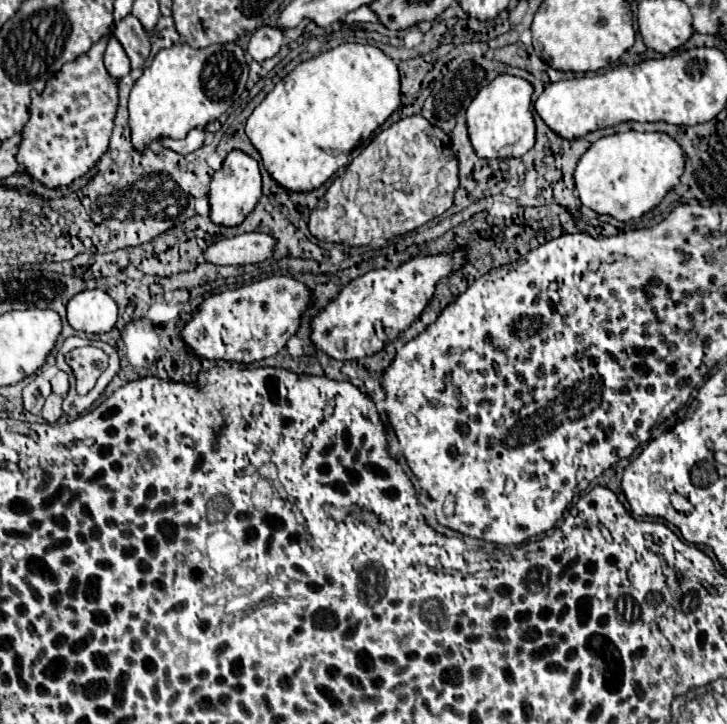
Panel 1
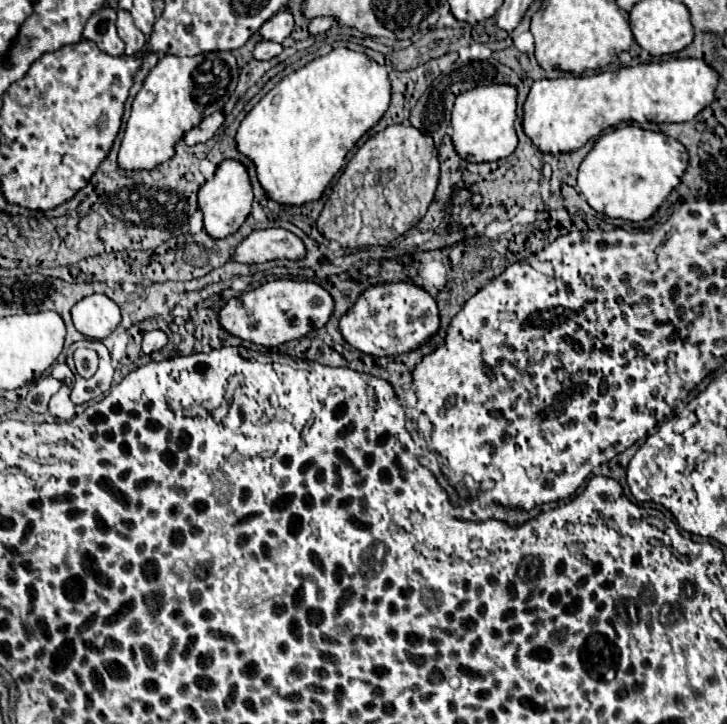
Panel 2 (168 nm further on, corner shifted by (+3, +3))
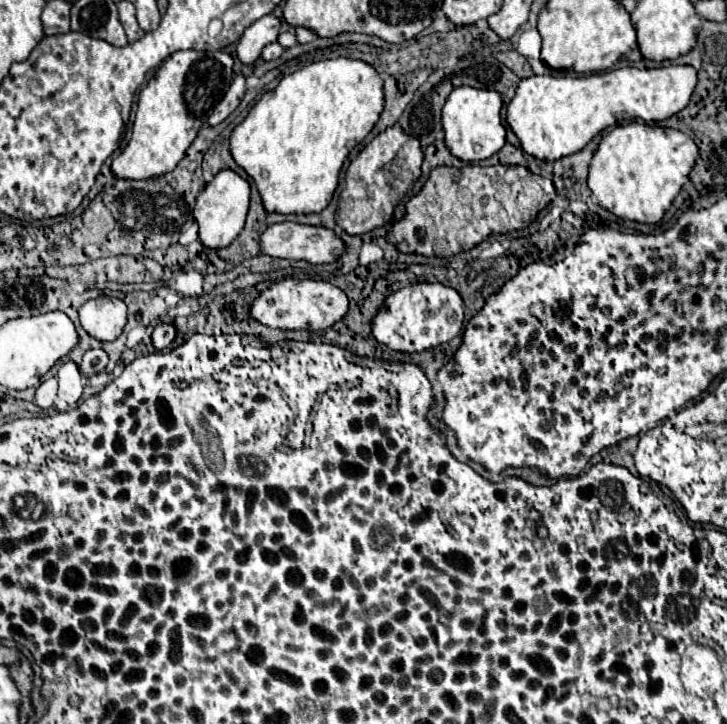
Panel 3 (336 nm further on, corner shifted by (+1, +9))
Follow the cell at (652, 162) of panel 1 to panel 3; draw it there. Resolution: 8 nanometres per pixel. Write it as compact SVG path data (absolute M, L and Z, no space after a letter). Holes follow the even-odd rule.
M639 122L615 126L593 154L587 184L597 204L611 214L645 224L659 222L687 182L697 156L695 142L679 130Z

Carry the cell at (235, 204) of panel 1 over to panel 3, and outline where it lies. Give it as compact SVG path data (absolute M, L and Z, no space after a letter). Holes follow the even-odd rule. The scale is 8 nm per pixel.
M229 168L219 170L219 174L203 188L203 192L197 196L193 216L199 224L199 240L207 248L213 248L213 250L223 248L223 246L231 244L231 240L235 240L235 236L239 236L239 232L245 226L245 218L247 218L249 196L251 196L249 182Z

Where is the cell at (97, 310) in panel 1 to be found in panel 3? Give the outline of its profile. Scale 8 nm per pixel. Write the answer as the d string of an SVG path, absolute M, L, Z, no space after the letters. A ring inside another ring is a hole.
M97 296L79 308L79 320L93 338L115 340L127 322L127 306L119 298Z

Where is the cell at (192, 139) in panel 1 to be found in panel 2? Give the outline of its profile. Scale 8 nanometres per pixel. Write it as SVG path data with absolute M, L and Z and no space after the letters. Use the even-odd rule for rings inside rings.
M215 112L211 116L207 116L199 126L195 126L193 130L189 130L185 136L183 136L183 142L187 142L189 146L195 146L199 142L207 142L209 138L213 138L213 134L217 132L217 128L223 124L225 120L225 114L223 112Z

